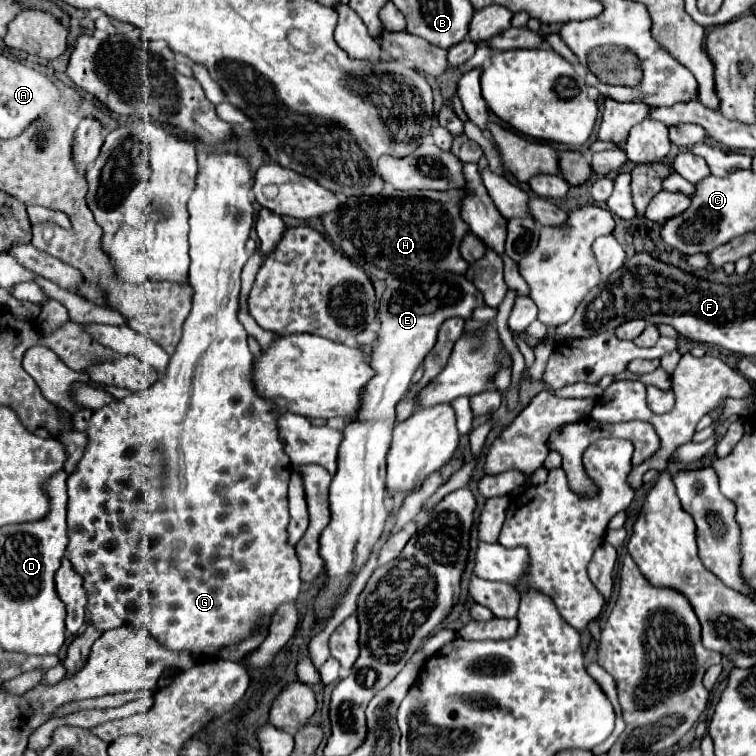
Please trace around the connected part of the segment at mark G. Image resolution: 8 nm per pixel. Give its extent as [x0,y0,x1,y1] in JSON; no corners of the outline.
[68,151,300,663]

